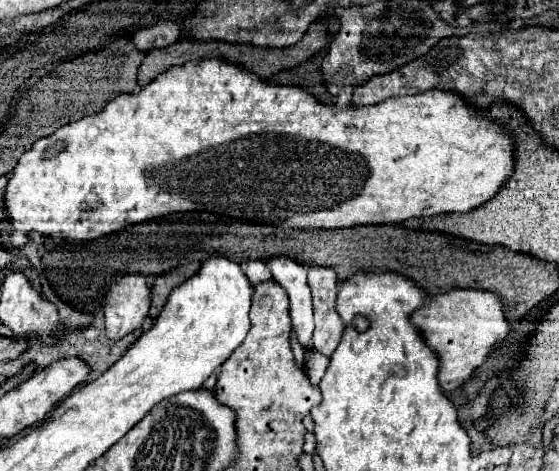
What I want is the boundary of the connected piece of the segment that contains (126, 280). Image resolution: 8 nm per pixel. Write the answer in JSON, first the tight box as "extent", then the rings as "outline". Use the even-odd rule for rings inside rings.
{"extent":[104,273,150,339],"outline":[[[140,273],[118,275],[106,291],[104,321],[106,337],[120,339],[130,331],[142,327],[150,307],[148,279]]]}

